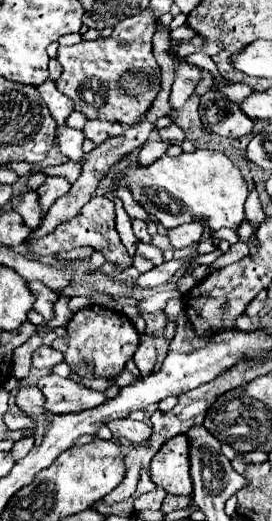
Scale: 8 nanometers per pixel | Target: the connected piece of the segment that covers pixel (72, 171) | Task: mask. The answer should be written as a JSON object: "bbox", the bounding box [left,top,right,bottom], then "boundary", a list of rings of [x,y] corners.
{"bbox":[41,161,82,183],"boundary":[[[68,161],[58,166],[48,166],[41,171],[47,176],[63,176],[66,179],[70,179],[70,183],[74,183],[78,177],[80,177],[80,167],[82,167],[82,161],[80,163],[74,163],[74,161]]]}

